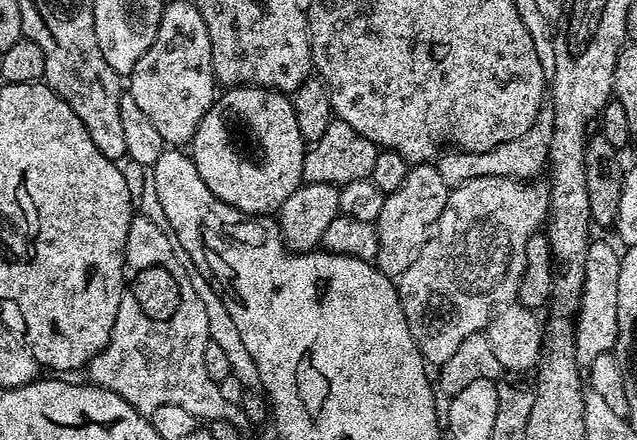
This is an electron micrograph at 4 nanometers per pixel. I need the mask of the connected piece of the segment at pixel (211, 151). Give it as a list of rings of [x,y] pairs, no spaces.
[[[236,85],[233,91],[220,96],[211,105],[209,111],[205,111],[205,115],[201,119],[201,123],[197,127],[197,131],[192,135],[189,142],[189,156],[193,159],[193,163],[197,167],[197,175],[201,175],[201,179],[205,179],[205,187],[209,187],[213,191],[213,195],[220,197],[225,203],[229,203],[229,207],[240,209],[248,215],[271,215],[280,207],[281,203],[285,203],[285,199],[289,199],[289,195],[293,195],[293,191],[297,191],[301,184],[301,138],[299,128],[297,127],[297,119],[291,111],[290,100],[285,99],[284,94],[274,91],[260,91],[255,85]]]

